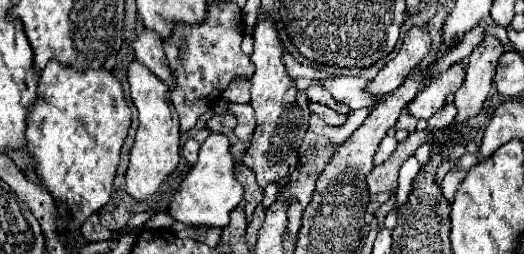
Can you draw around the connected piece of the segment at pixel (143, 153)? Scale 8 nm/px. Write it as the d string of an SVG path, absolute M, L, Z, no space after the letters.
M139 60L129 64L127 82L131 86L131 100L139 112L139 128L129 154L129 168L125 176L127 192L135 200L147 200L159 190L163 180L175 170L179 162L179 122L177 118L173 120L173 104L167 84L163 84Z

